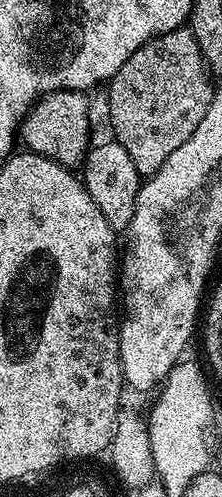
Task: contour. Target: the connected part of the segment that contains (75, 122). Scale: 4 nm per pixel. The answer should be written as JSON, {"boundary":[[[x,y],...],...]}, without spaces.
{"boundary":[[[61,89],[46,93],[26,112],[20,126],[20,141],[32,153],[42,153],[53,161],[67,167],[78,167],[85,162],[91,148],[90,101],[85,92],[76,89]]]}

